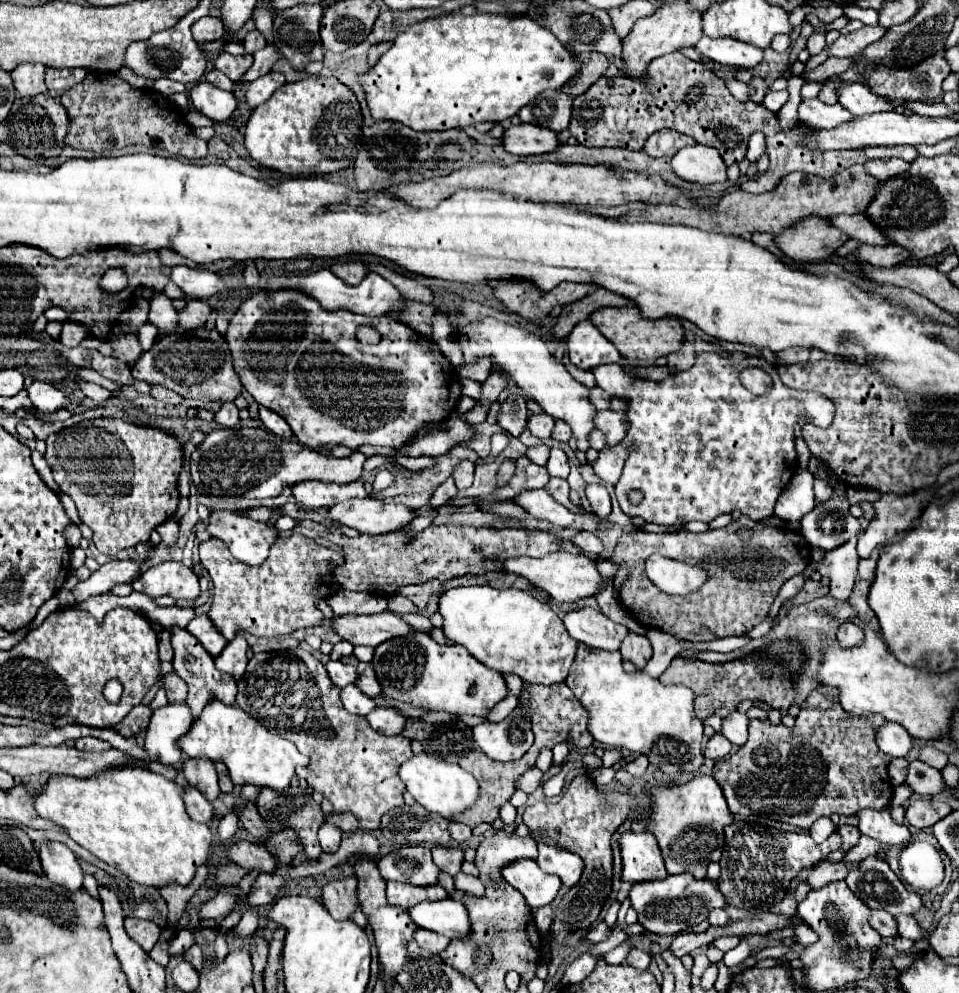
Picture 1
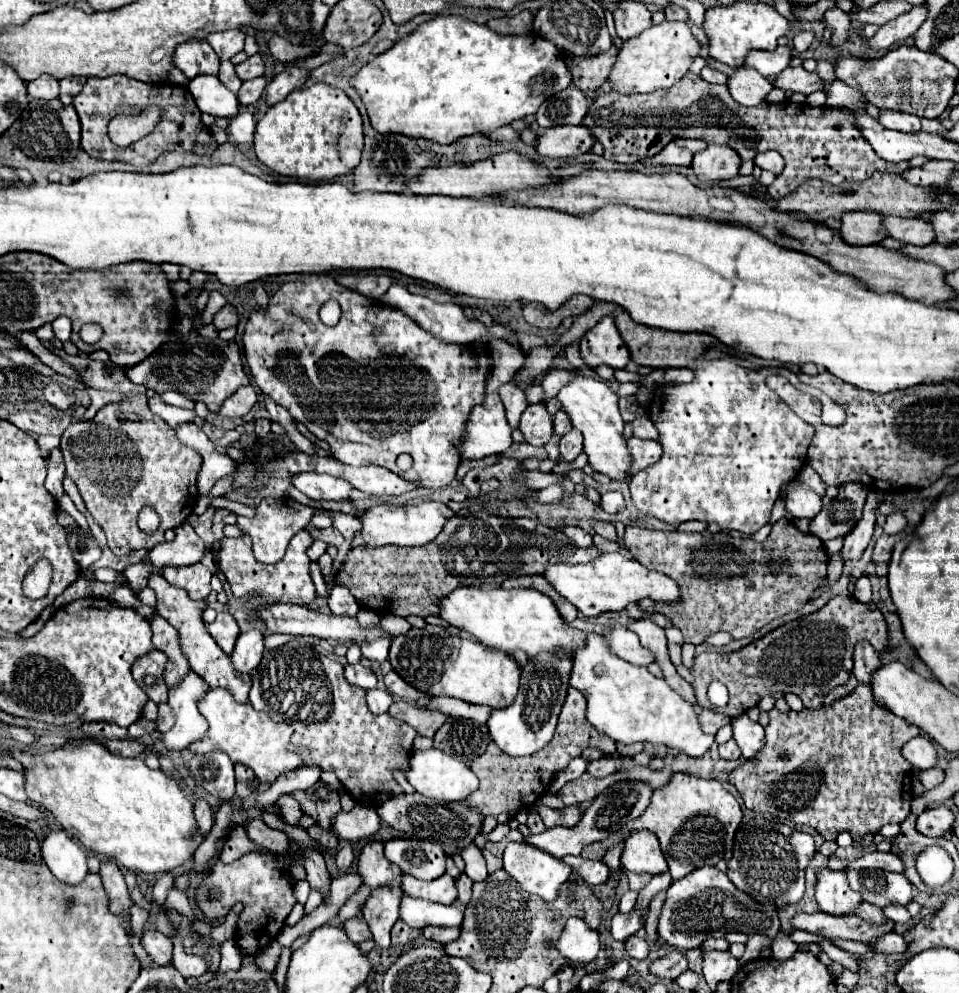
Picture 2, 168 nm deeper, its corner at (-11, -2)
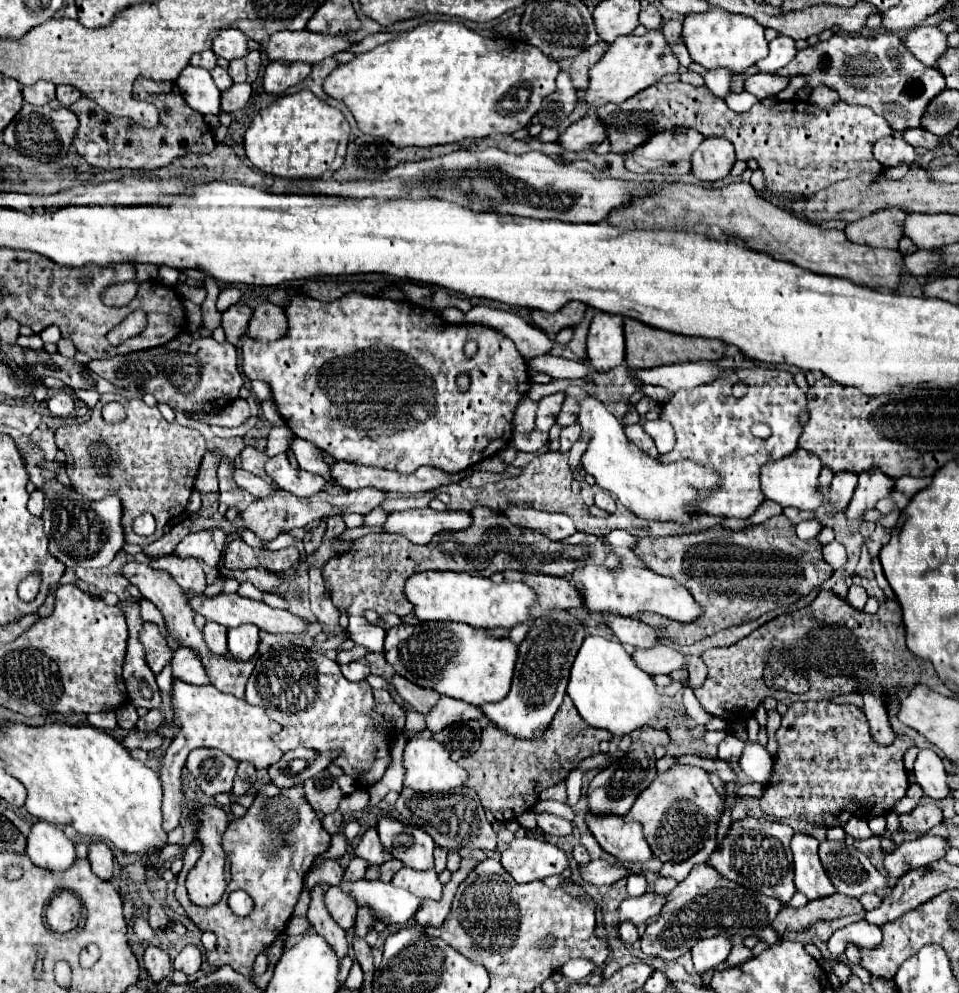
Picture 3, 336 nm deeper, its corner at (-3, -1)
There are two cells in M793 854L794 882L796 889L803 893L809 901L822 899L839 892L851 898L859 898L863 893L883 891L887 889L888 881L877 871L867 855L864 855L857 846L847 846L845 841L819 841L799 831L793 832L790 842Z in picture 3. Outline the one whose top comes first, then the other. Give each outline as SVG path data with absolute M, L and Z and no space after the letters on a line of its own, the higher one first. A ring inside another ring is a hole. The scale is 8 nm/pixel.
M799 831L793 832L790 842L795 886L809 901L826 898L836 892L829 876L823 870L818 855L819 844L815 837Z
M825 839L819 844L818 855L823 870L839 894L859 898L863 893L883 891L888 887L885 876L855 845Z

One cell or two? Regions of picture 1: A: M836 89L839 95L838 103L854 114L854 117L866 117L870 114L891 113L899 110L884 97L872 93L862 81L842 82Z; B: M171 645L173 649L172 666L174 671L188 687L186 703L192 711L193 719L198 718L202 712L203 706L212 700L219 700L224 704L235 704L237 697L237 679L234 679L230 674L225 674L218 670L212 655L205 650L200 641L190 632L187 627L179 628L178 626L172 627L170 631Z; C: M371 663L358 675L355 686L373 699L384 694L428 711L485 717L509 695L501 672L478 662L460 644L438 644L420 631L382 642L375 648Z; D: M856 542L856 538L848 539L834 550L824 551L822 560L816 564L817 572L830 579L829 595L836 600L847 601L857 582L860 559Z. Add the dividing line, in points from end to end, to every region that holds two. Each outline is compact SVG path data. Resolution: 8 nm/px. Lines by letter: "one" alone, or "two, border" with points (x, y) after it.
A: one
B: one
C: two, border (372, 666), (377, 680), (383, 693)
D: one

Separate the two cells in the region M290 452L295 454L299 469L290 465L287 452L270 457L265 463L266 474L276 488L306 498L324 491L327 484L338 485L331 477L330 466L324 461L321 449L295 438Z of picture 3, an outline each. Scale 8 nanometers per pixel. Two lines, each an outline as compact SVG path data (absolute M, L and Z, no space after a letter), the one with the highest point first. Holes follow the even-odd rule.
M295 438L292 443L290 452L295 454L300 469L320 475L322 479L326 479L329 485L338 485L331 477L330 466L323 459L323 452L315 445L304 441L303 439Z
M287 452L278 453L268 460L264 467L266 474L272 484L282 491L306 498L324 491L323 488L328 484L320 475L293 468L288 461Z

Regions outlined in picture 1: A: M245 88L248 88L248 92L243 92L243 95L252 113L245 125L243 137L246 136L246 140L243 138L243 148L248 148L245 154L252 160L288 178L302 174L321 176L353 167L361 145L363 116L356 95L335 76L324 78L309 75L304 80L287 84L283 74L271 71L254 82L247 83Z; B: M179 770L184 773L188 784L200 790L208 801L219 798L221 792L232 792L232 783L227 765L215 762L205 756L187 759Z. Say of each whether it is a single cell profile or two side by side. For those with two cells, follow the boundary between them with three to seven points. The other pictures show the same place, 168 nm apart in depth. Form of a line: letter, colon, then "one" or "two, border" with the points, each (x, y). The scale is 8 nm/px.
A: two, border (285, 83), (280, 85), (261, 104), (252, 109)
B: two, border (215, 763), (218, 785), (221, 791)

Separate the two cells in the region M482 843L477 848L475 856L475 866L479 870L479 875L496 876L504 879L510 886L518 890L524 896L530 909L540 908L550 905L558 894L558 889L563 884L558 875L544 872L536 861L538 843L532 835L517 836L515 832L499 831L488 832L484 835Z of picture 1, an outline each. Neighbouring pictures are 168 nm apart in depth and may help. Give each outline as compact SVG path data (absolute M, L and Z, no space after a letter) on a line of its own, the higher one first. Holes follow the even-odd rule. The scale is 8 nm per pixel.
M499 831L488 832L477 848L475 866L479 875L500 876L503 866L522 858L536 859L538 843L532 835L517 836L515 832Z
M522 858L503 866L499 878L524 896L530 909L550 905L563 884L558 875L544 872L536 859Z

